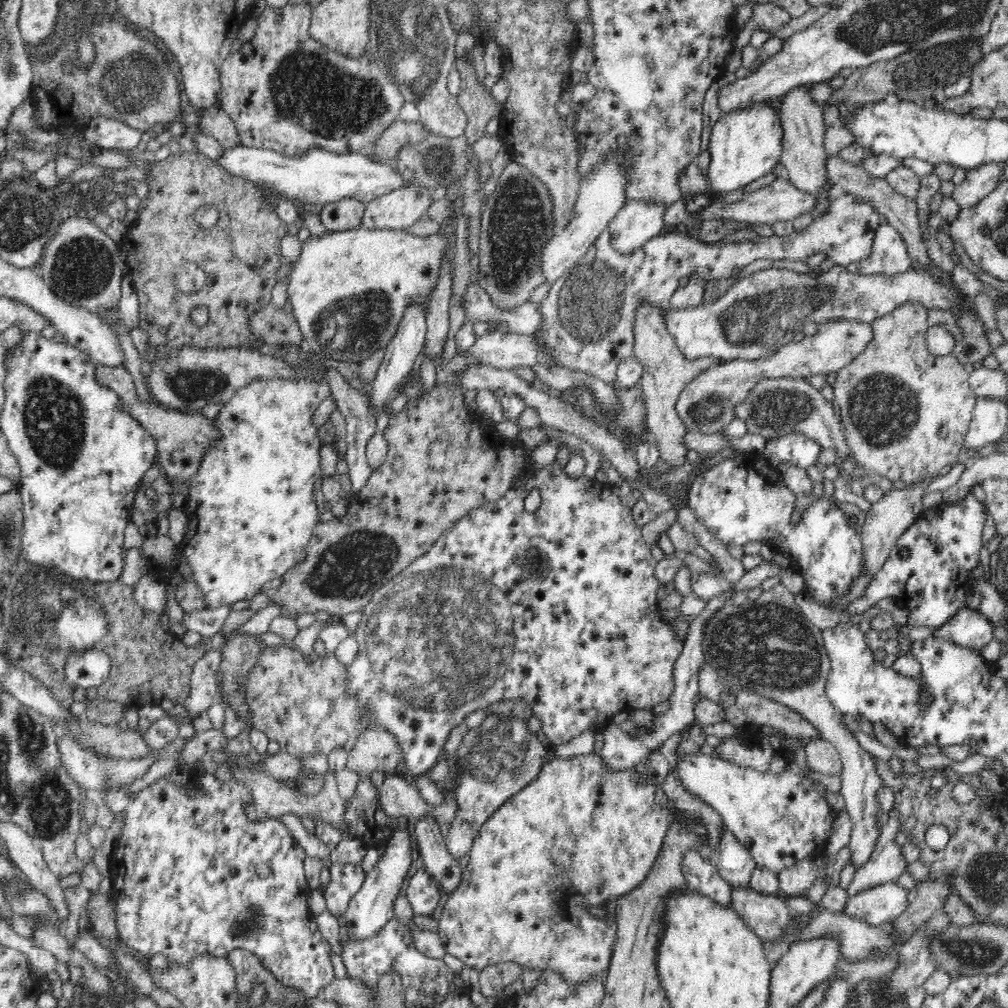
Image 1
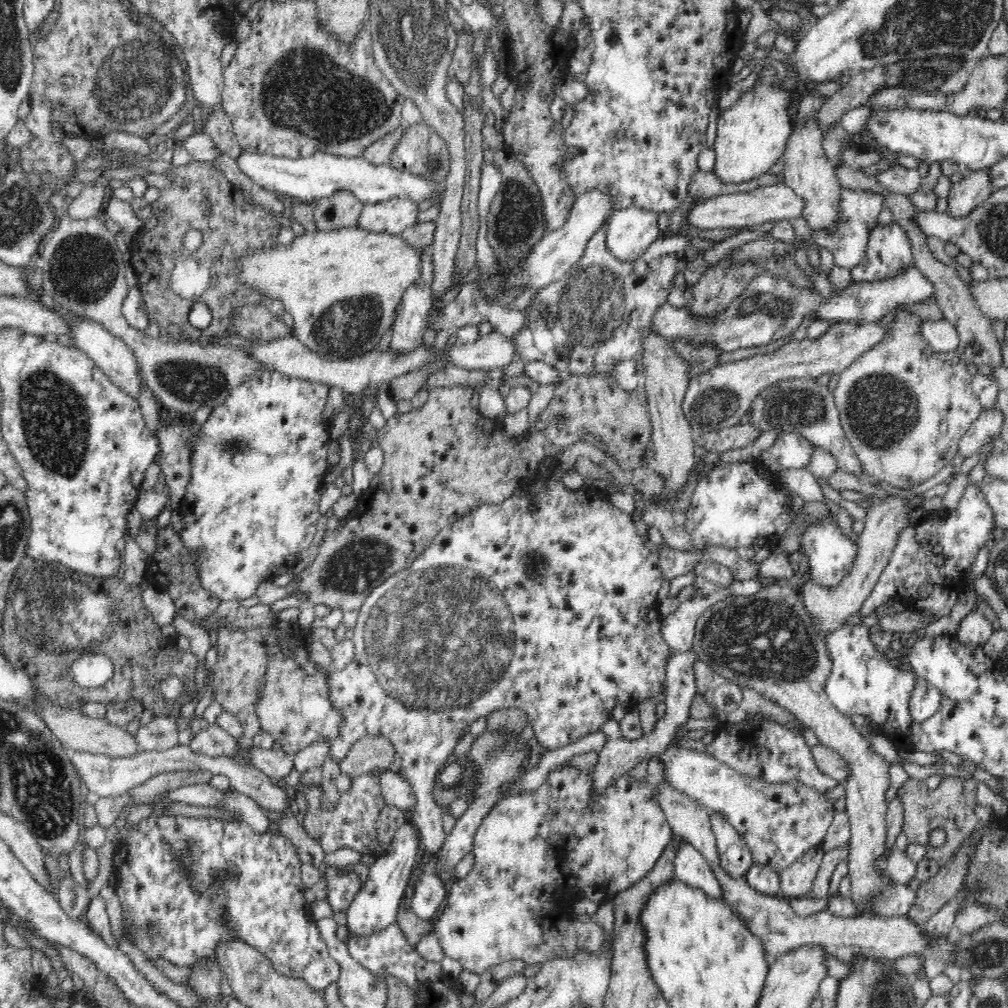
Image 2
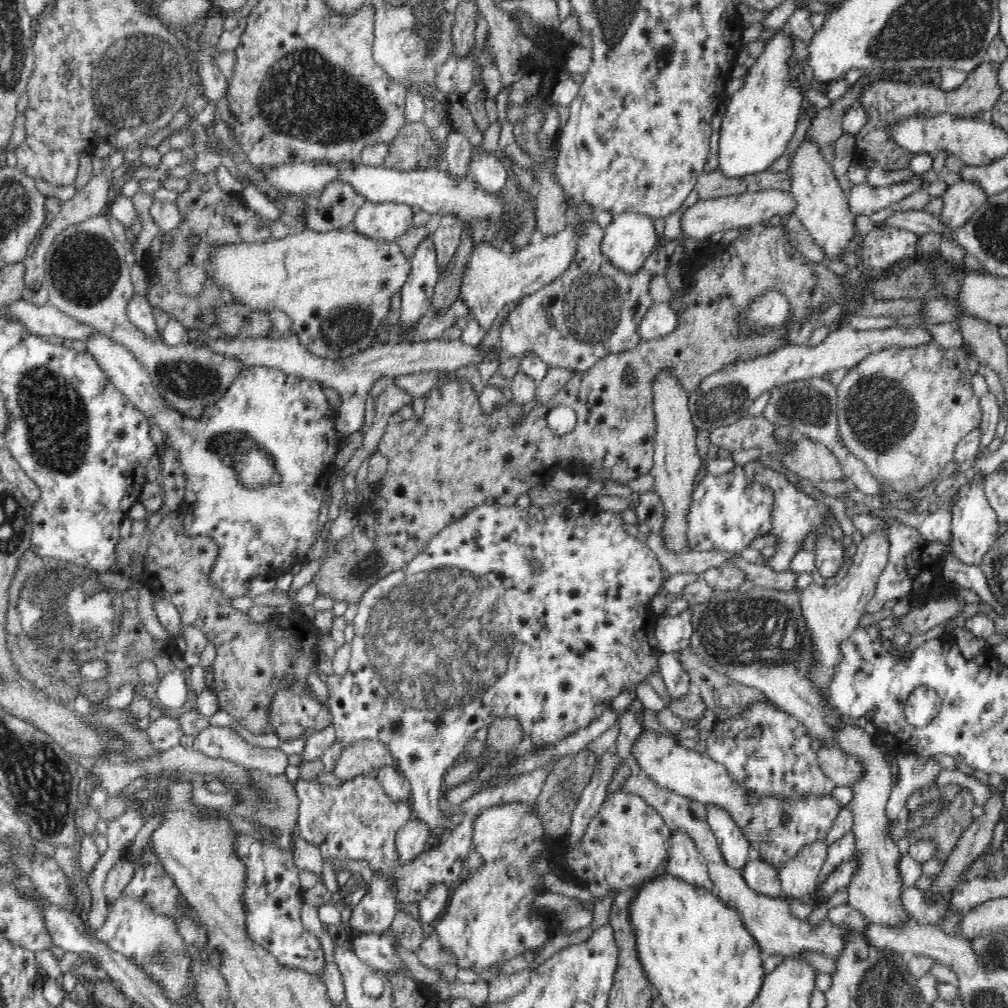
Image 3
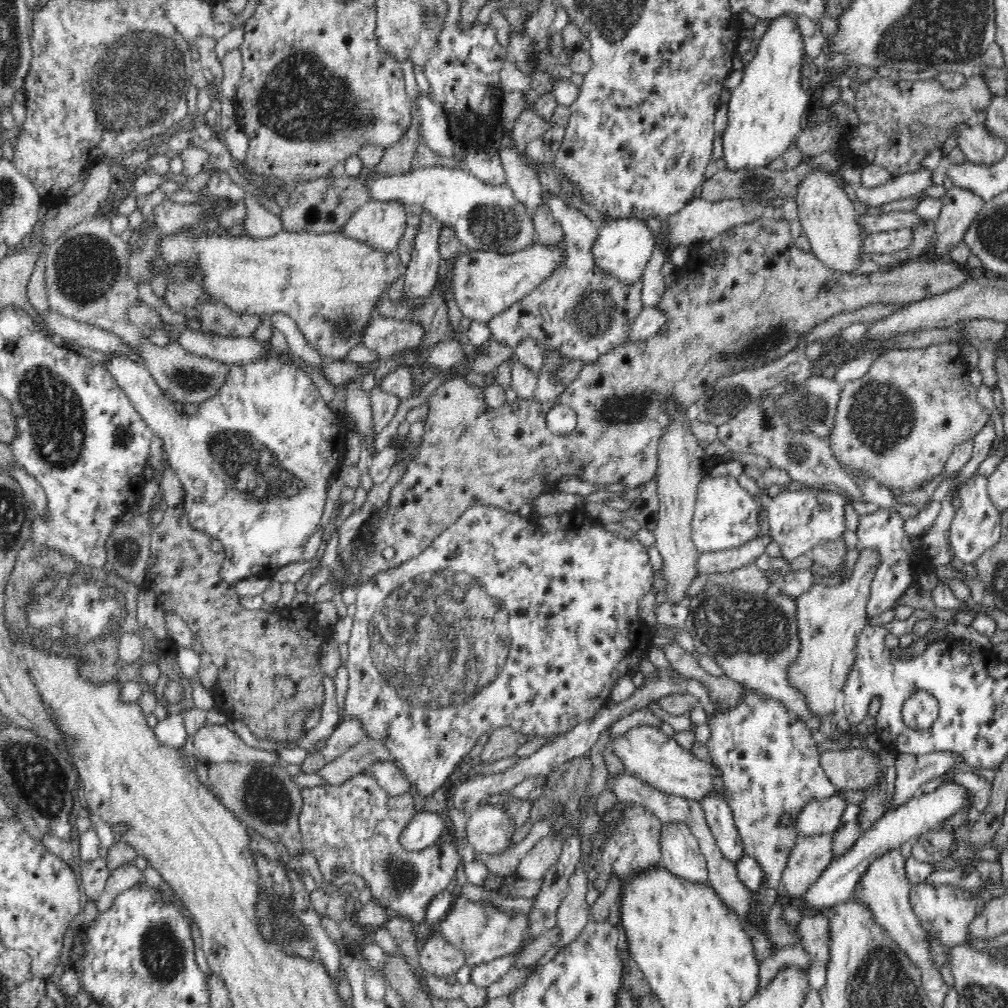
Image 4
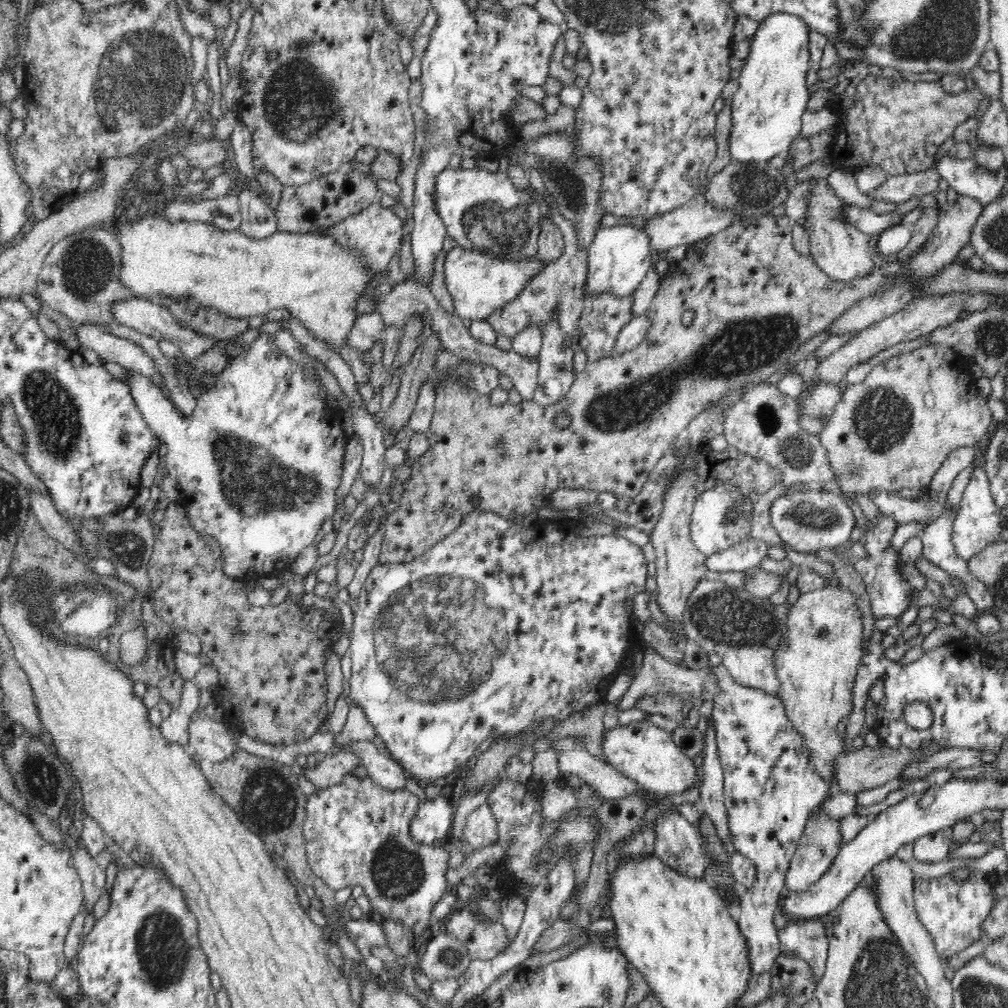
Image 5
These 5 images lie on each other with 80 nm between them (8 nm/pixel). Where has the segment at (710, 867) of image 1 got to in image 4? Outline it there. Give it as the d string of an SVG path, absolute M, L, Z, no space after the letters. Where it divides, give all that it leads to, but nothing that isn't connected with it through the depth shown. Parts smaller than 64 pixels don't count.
M682 822L663 823L659 843L663 864L672 874L707 884L706 857L688 826Z

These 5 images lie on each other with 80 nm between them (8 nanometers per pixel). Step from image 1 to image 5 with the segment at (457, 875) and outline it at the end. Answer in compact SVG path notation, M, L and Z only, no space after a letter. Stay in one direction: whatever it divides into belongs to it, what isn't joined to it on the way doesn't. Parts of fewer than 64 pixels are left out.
M470 512L469 516L466 516L464 520L461 520L460 526L448 534L444 540L440 540L438 544L434 544L430 550L412 560L410 563L403 564L376 564L366 582L360 589L359 597L357 598L357 608L354 614L353 629L351 630L353 637L349 642L350 656L351 656L351 674L350 674L350 695L349 701L354 701L356 705L360 705L362 711L366 714L368 721L374 727L374 732L376 735L380 736L384 744L387 746L388 750L392 754L392 758L396 760L398 764L402 765L405 772L408 774L408 778L417 781L422 786L427 786L428 784L434 784L438 778L444 779L454 770L458 769L461 764L472 761L474 750L480 746L480 742L484 742L486 738L498 737L504 733L513 732L529 732L532 727L539 726L542 721L547 719L556 720L556 724L562 720L570 719L572 714L578 714L578 712L586 712L590 706L594 706L600 702L605 702L608 687L611 682L617 676L620 670L622 670L622 662L624 655L630 655L632 658L636 650L643 650L644 645L636 646L636 641L634 639L634 633L632 631L632 612L628 613L624 609L624 602L627 600L632 600L634 596L642 591L646 591L646 579L647 579L647 565L648 562L644 559L644 554L640 546L636 546L628 541L626 538L620 536L581 536L578 533L578 525L580 520L576 521L537 521L535 525L530 525L529 527L523 527L522 524L516 524L512 520L504 519L496 513L484 513L484 512Z

